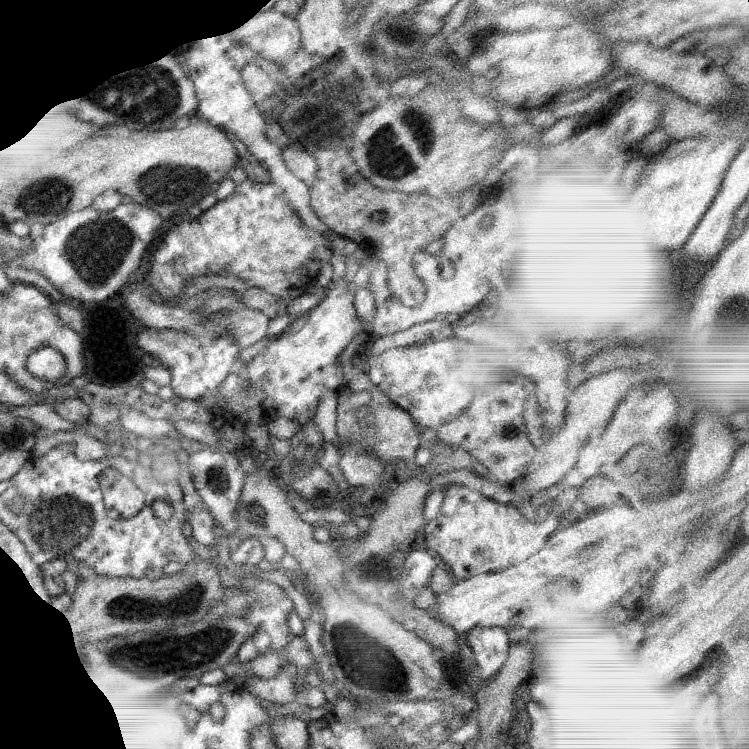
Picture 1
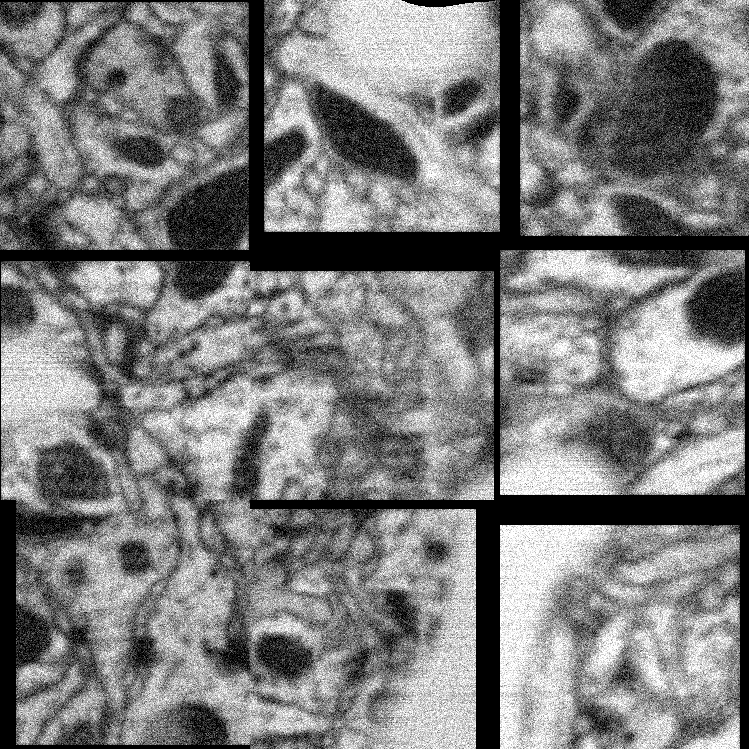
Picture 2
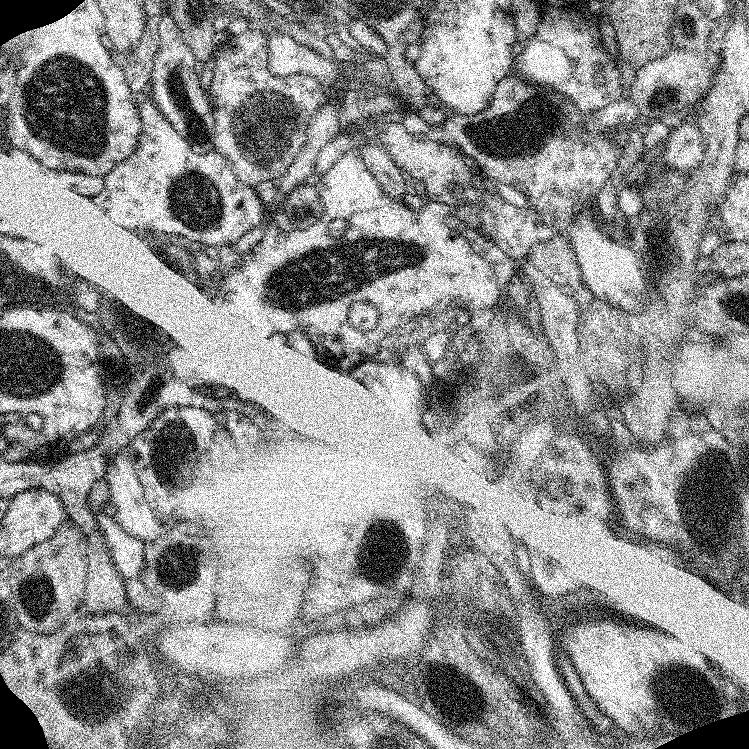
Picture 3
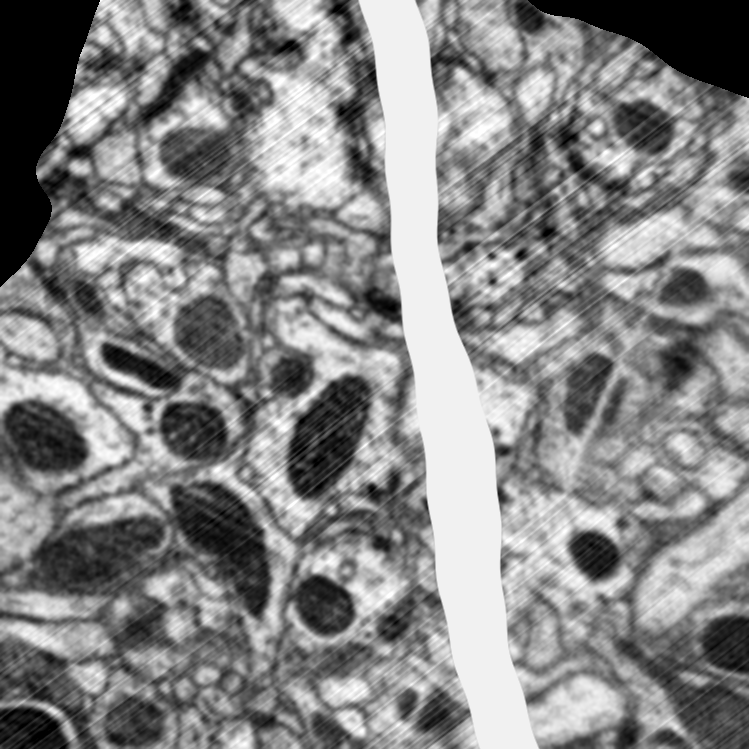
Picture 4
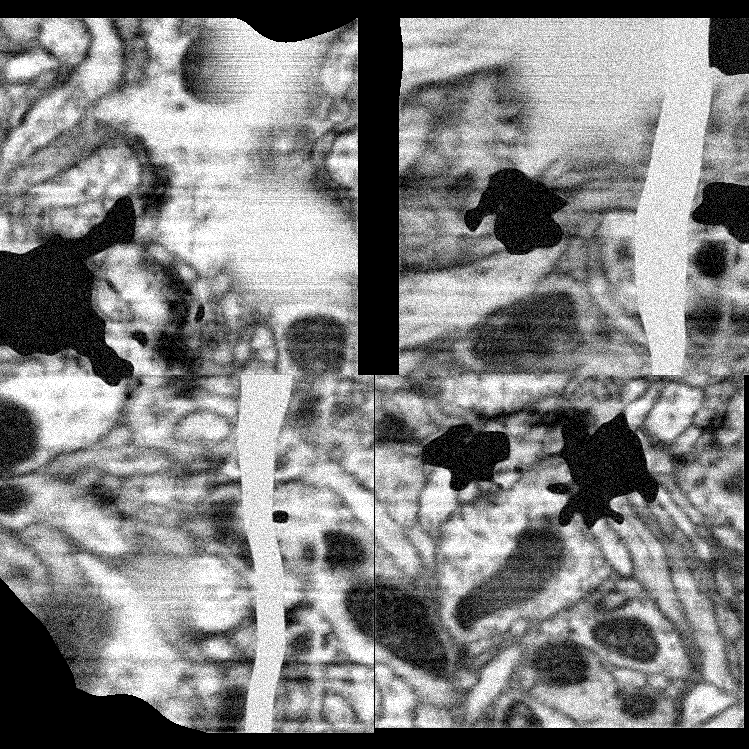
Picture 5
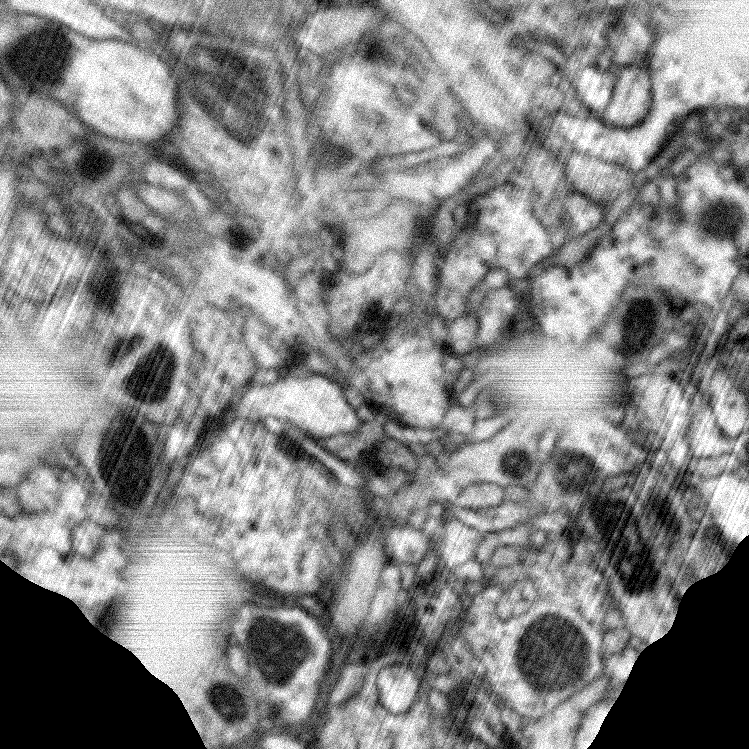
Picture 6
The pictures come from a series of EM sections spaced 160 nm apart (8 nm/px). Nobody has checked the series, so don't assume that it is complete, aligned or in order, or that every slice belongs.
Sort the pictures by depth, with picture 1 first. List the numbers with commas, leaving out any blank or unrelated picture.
1, 6, 5, 2, 3, 4

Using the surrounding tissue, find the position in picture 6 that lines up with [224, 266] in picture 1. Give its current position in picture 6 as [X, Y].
[277, 526]

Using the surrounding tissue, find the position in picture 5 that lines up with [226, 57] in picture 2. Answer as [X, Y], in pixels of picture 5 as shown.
[514, 719]

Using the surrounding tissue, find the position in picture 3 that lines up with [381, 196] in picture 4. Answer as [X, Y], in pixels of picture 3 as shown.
[497, 117]

